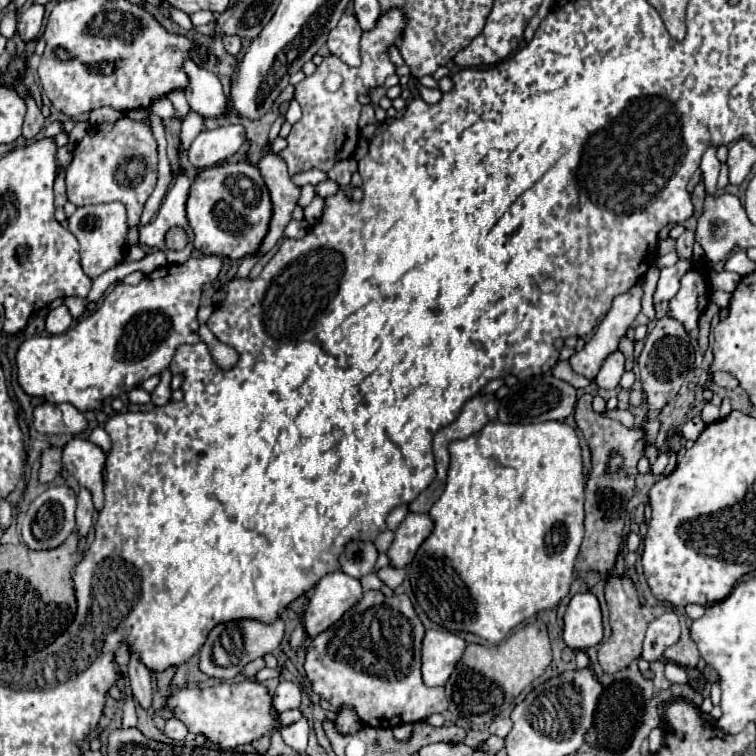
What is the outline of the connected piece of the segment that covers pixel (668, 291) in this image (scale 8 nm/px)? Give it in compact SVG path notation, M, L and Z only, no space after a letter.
M680 259L676 265L672 267L666 267L660 271L660 277L658 277L658 283L656 283L656 289L654 289L654 305L658 303L668 303L678 287L680 287L680 277L692 267L692 261L686 261L686 259Z

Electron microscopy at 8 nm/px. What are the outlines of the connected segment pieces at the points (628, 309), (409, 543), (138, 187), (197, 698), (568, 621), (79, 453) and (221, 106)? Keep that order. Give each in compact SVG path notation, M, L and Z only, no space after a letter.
M642 277L628 293L622 293L622 295L618 295L618 297L614 299L612 309L606 313L606 317L604 317L602 323L598 325L598 331L594 333L594 337L584 345L582 351L578 351L578 353L574 353L574 355L570 357L570 365L572 365L572 369L574 369L576 373L584 375L586 379L594 379L596 373L598 373L598 369L600 369L600 365L602 365L602 361L604 361L612 351L618 349L620 337L626 335L628 327L634 323L636 315L640 313L640 303L642 303L642 295L644 295L644 285L646 285L646 277Z
M408 513L406 519L398 525L394 543L388 549L390 565L406 567L414 559L416 549L432 533L432 529L434 529L434 521L428 513Z
M124 117L116 123L100 123L88 129L86 137L76 145L74 159L66 171L66 193L68 201L76 207L94 205L94 203L108 203L108 201L120 201L128 211L128 225L138 225L140 215L144 209L144 203L148 201L150 193L156 187L156 139L152 135L152 129L144 121L134 121L130 117Z
M250 679L242 683L220 683L208 689L182 689L170 695L166 705L190 733L204 735L220 749L236 749L270 735L272 729L280 729L280 719L274 713L268 689Z
M578 593L572 597L564 615L564 643L584 651L602 641L602 613L596 595Z
M74 437L64 447L62 461L64 461L66 471L70 475L74 475L78 485L92 493L94 507L100 511L102 503L104 503L104 495L102 495L104 477L102 477L102 471L106 467L106 453L98 445L86 441L86 439Z
M192 59L184 61L184 73L188 73L188 89L184 89L188 105L202 117L222 117L228 111L228 101L218 77L204 71Z

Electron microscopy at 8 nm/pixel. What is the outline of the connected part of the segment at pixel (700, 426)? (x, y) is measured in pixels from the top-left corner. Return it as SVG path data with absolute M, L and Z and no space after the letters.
M692 417L692 419L688 419L682 427L680 427L680 433L686 437L686 439L692 439L692 441L696 441L698 439L698 435L704 431L704 421L700 419L700 417Z

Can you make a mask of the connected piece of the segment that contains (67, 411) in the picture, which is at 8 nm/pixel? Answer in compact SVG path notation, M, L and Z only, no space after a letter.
M42 403L34 409L34 429L38 433L78 435L86 429L86 419L70 403Z

